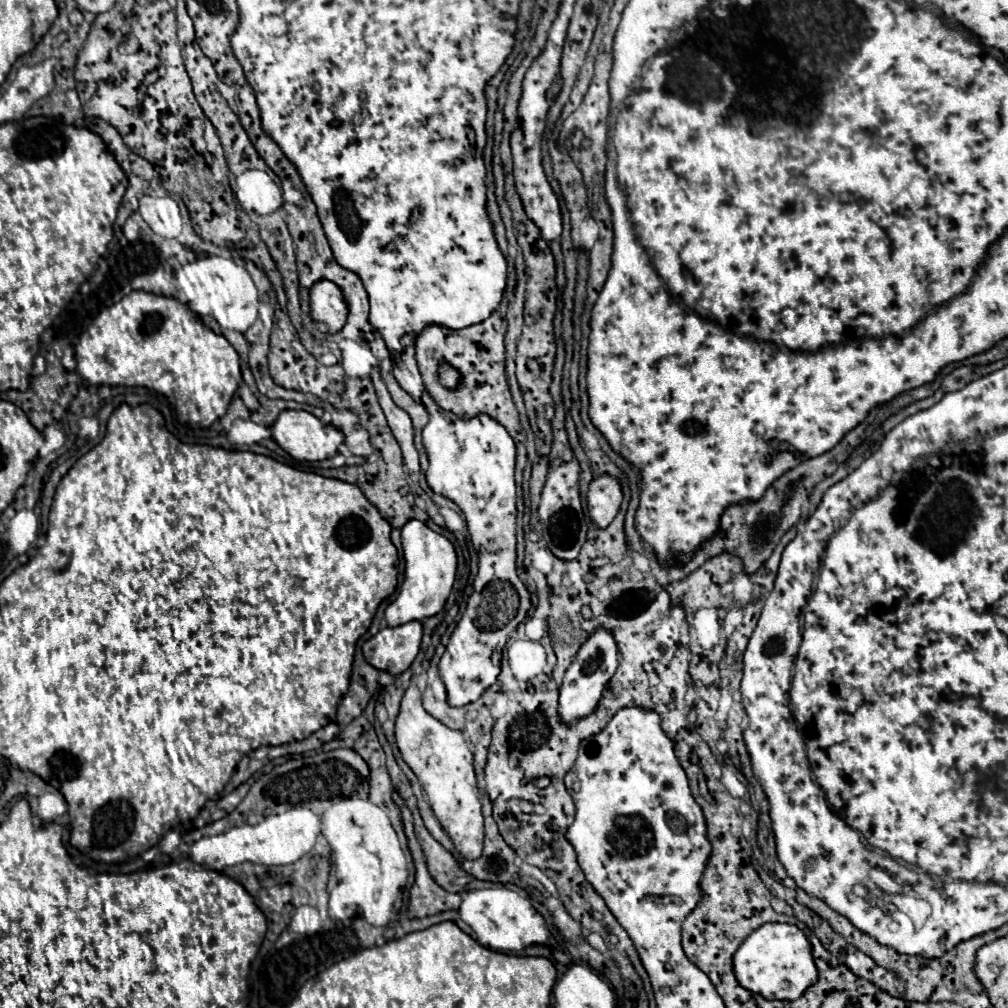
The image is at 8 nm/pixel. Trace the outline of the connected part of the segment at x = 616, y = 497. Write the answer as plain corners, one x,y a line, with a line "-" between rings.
602,474
592,480
588,490
588,512
598,528
606,528
614,520
622,498
622,484
614,476

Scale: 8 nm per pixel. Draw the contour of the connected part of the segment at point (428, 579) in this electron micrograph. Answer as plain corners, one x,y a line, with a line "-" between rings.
410,520
402,528
402,548
404,548
404,580
398,588
394,602
386,608
388,626
402,626
412,620
424,620
438,614
450,592
456,578
456,550
448,538
436,534
420,520

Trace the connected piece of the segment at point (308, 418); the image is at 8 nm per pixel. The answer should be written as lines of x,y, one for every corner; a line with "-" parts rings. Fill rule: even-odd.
284,410
276,422
272,424
272,438
296,460
326,460
338,454
338,446
344,442
344,434
332,426
332,424
322,424
314,414
304,412
304,410

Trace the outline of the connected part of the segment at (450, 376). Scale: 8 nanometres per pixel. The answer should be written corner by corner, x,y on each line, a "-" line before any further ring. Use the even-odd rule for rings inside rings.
442,364
442,366
440,366
440,378
442,378
442,384
444,384
444,386
454,388
454,386
458,384
458,380
460,380
460,374
458,374
452,366

